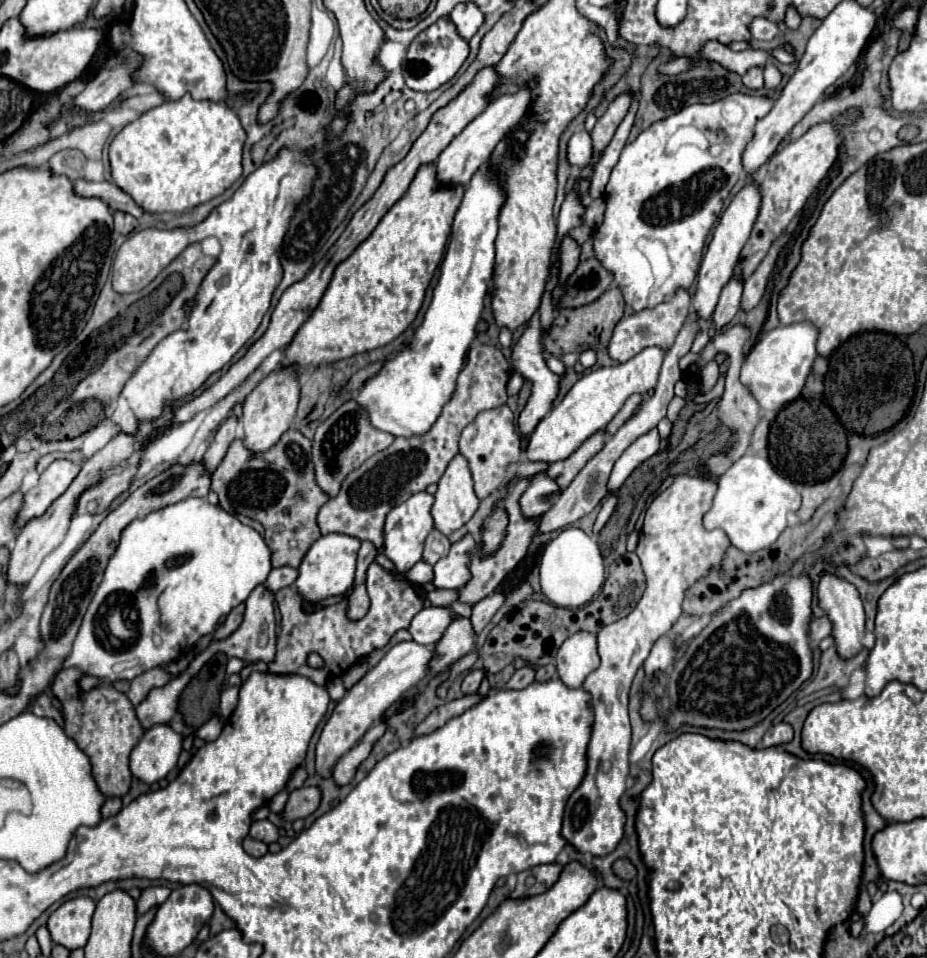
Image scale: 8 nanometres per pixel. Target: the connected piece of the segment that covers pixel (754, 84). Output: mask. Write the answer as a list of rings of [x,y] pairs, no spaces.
[[[749,68],[745,74],[743,74],[743,84],[751,90],[759,90],[763,88],[763,70],[761,68]]]

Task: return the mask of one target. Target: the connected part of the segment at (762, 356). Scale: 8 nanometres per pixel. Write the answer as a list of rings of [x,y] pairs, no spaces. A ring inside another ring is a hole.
[[[795,322],[789,326],[777,326],[757,340],[745,368],[741,368],[741,382],[753,392],[759,406],[765,410],[781,410],[785,404],[797,400],[817,358],[817,336],[819,328],[811,322]]]

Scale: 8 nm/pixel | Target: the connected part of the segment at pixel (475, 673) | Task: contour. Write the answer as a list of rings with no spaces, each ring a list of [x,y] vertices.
[[[471,670],[471,672],[463,678],[463,684],[461,684],[463,694],[473,694],[473,692],[477,692],[477,688],[479,688],[479,684],[481,684],[483,678],[485,678],[485,672],[483,672],[483,670]]]

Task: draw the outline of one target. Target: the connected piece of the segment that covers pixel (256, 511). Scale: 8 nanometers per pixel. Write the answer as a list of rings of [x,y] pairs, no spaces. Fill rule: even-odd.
[[[289,428],[279,438],[279,442],[265,452],[251,452],[249,448],[245,448],[243,438],[235,438],[225,458],[213,472],[211,482],[211,490],[217,492],[223,510],[231,514],[233,504],[233,510],[237,514],[249,516],[263,524],[273,568],[299,568],[311,544],[321,536],[315,520],[319,508],[329,500],[313,480],[311,460],[299,460],[299,436],[299,430]]]

